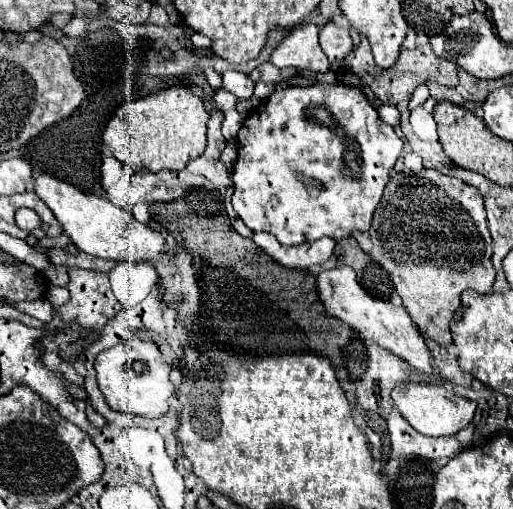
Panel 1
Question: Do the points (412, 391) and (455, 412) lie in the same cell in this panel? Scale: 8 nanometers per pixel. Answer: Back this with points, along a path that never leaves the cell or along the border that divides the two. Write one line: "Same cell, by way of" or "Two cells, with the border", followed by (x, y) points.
Same cell, by way of (432, 395)

